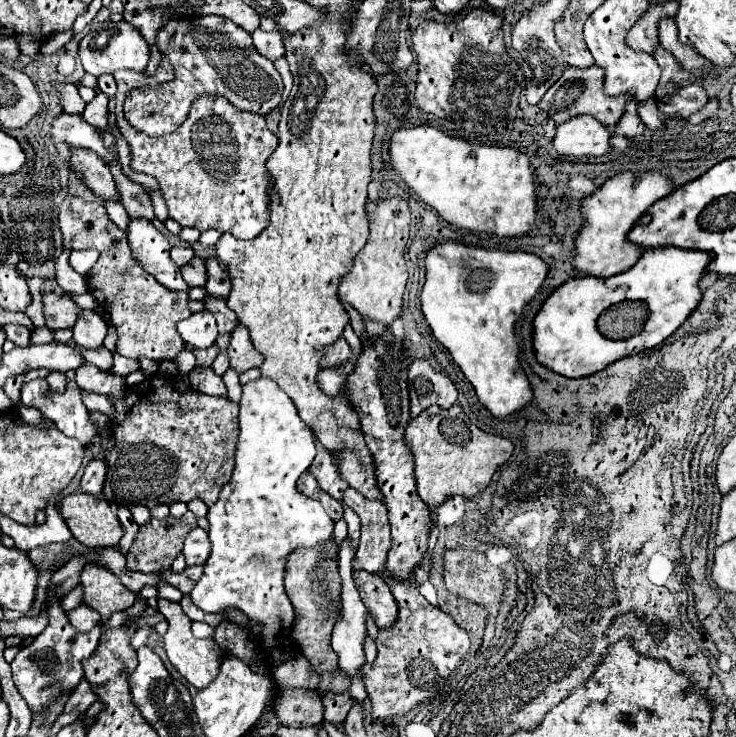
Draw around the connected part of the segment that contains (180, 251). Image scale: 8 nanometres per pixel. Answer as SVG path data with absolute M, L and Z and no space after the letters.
M173 246L171 248L171 260L177 264L177 266L183 266L187 264L189 260L193 258L193 248L183 248L183 246Z

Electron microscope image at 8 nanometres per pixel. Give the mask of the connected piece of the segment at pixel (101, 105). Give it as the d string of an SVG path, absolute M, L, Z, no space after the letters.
M97 94L85 108L83 112L83 120L89 122L91 126L101 126L107 128L107 96L105 94Z

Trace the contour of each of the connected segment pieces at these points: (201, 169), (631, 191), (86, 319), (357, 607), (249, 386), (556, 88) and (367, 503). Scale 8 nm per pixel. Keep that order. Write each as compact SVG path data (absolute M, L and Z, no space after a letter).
M165 54L153 76L137 70L117 70L113 78L117 83L116 125L131 146L131 170L157 178L169 216L181 226L197 228L201 232L215 228L243 240L255 238L269 222L267 190L271 182L265 160L277 148L277 136L267 128L265 118L231 106L227 98L203 96L193 102L189 116L179 130L169 136L151 138L127 122L123 105L125 94L137 86L155 86L155 82L163 84L175 80Z
M621 172L609 178L597 192L583 200L585 226L575 240L577 254L573 258L573 266L599 278L609 278L635 266L635 262L641 258L643 248L635 242L631 244L627 234L631 232L631 226L639 220L639 216L651 204L671 194L673 188L675 186L671 186L671 178L663 178L663 174L659 172L647 172L637 176L633 176L633 172Z
M81 310L73 326L73 340L81 348L99 348L107 334L105 320L93 310Z
M347 536L343 540L343 546L339 550L339 574L343 578L343 596L341 596L341 604L343 604L343 612L341 612L341 620L335 624L333 630L333 638L331 638L331 646L339 656L339 668L341 672L345 672L351 678L351 686L349 686L349 694L355 700L365 700L367 692L363 686L363 678L359 678L359 668L365 664L365 652L363 652L363 638L367 636L365 630L365 618L367 618L367 608L363 606L359 592L355 588L353 576L351 576L351 568L353 568L353 560L355 560L355 548L351 546L351 538Z
M257 378L257 380L251 380L243 386L243 396L241 396L241 402L239 402L239 440L237 440L237 450L235 450L235 470L233 470L233 476L231 476L231 482L227 482L223 486L223 490L219 492L219 500L209 508L209 514L207 514L207 520L211 524L209 528L209 540L211 540L211 556L209 560L205 562L205 572L203 576L199 578L199 582L195 584L195 588L191 590L191 600L195 602L195 606L199 606L201 610L205 612L223 612L227 606L235 606L237 610L241 610L251 624L259 622L263 626L263 632L261 632L261 644L265 648L265 652L273 646L279 646L283 650L293 650L293 642L291 642L291 634L289 634L289 628L293 624L293 618L295 618L295 612L293 612L293 606L285 594L285 588L283 588L283 572L285 572L285 562L287 562L287 556L295 550L295 548L311 548L311 546L317 546L319 542L327 540L333 536L333 520L325 514L323 506L303 494L297 492L295 484L299 480L299 476L311 466L313 458L315 458L315 442L313 442L313 432L311 428L299 418L297 414L297 408L293 404L293 400L269 378Z
M593 64L587 70L569 66L569 68L565 68L563 76L545 92L539 106L543 112L547 112L555 120L555 124L561 124L577 114L591 114L601 124L615 126L625 112L627 98L607 98L607 94L603 94L603 68L601 66Z
M347 488L343 502L353 508L361 518L361 538L357 548L357 562L367 572L385 568L387 550L391 546L387 508L381 500L367 500L353 488Z

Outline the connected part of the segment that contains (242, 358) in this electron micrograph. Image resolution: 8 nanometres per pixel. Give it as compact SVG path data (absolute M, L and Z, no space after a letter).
M241 322L235 326L233 334L231 334L231 344L229 344L229 358L231 358L231 368L235 368L239 374L261 366L263 356L253 348L251 340L249 340L249 332L247 326L243 326Z

